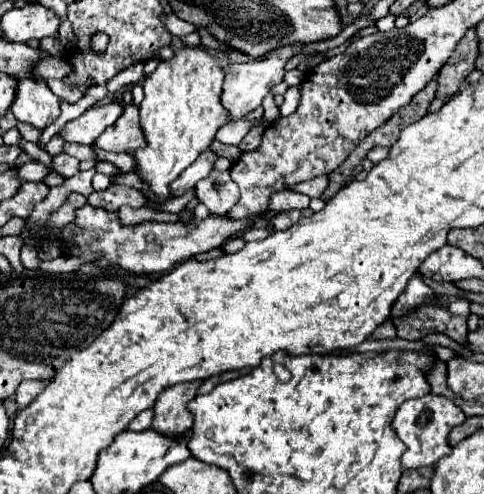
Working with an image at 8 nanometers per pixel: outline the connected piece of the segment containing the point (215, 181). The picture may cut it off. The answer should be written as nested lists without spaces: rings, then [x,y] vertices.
[[[215,170],[209,178],[197,182],[197,198],[215,216],[225,216],[239,198],[239,186],[231,180],[229,172]]]

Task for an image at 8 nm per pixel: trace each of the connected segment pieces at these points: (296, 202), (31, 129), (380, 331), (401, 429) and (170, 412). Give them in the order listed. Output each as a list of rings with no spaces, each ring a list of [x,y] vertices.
[[[291,190],[275,192],[271,196],[271,204],[269,204],[269,208],[275,212],[283,212],[289,208],[307,208],[307,206],[309,206],[309,196],[299,194],[299,192],[291,192]]]
[[[17,122],[17,128],[19,128],[21,136],[23,136],[25,140],[29,140],[29,142],[37,142],[37,140],[41,138],[41,132],[39,132],[35,126],[29,126],[29,124],[25,124],[25,122]]]
[[[387,320],[385,324],[377,326],[377,330],[373,332],[373,338],[397,338],[397,330],[395,330],[393,322]]]
[[[427,394],[421,398],[411,398],[405,404],[401,404],[395,418],[393,418],[393,430],[407,446],[407,450],[401,458],[403,470],[413,470],[413,468],[421,468],[421,466],[435,466],[439,462],[439,458],[451,454],[449,432],[451,432],[451,428],[465,422],[465,418],[467,418],[465,412],[453,400],[449,400],[445,396]]]
[[[181,382],[169,390],[163,390],[155,402],[153,430],[161,434],[181,436],[193,426],[193,414],[189,414],[187,402],[197,396],[201,382]]]

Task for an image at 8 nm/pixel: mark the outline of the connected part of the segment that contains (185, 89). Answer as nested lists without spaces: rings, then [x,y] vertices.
[[[183,48],[177,50],[171,60],[163,60],[157,70],[143,80],[143,90],[145,98],[139,106],[139,116],[147,146],[137,150],[133,160],[135,174],[157,198],[157,202],[151,202],[145,194],[147,206],[159,208],[173,198],[169,184],[211,146],[217,130],[229,124],[229,114],[225,106],[221,106],[223,70],[205,50]]]

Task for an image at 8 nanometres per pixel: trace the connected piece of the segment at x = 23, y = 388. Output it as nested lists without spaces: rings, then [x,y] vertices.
[[[41,380],[21,382],[19,388],[17,388],[17,394],[15,394],[15,400],[17,400],[19,408],[25,408],[27,404],[31,404],[45,390],[45,386],[47,386],[47,382],[41,382]]]

